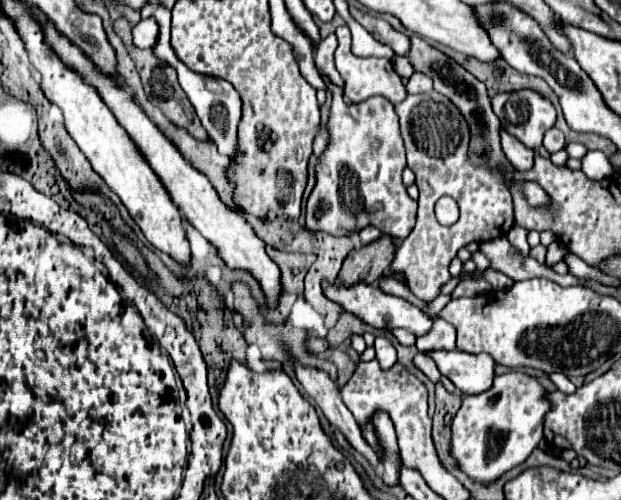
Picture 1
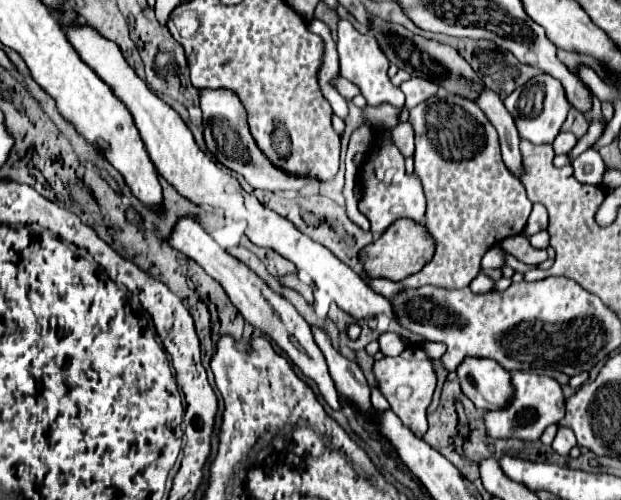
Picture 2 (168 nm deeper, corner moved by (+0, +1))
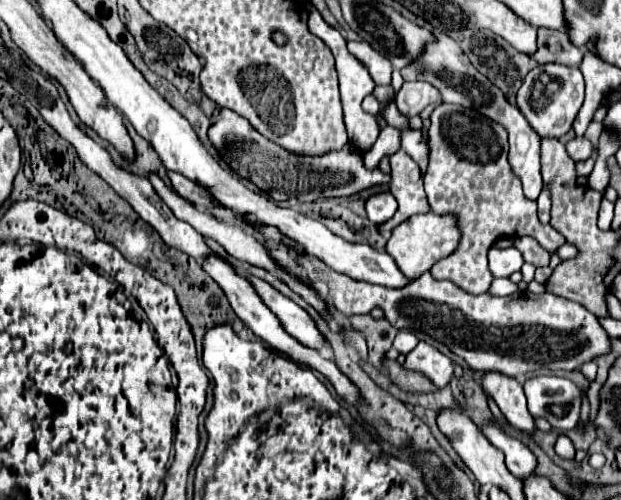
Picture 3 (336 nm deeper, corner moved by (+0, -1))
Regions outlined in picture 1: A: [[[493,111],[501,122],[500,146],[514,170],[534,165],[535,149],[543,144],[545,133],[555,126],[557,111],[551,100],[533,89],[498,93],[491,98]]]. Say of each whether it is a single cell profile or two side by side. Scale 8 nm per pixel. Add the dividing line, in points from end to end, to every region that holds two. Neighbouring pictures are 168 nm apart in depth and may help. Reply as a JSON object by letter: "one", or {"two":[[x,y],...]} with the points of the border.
{"A":{"two":[[502,127],[518,138],[534,151]]}}

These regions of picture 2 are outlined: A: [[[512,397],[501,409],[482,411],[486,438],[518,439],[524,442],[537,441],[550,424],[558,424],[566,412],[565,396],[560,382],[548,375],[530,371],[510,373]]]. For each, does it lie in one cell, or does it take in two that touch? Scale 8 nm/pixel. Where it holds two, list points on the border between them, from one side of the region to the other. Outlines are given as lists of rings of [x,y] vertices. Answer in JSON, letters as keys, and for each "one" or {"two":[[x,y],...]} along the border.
{"A":"one"}

